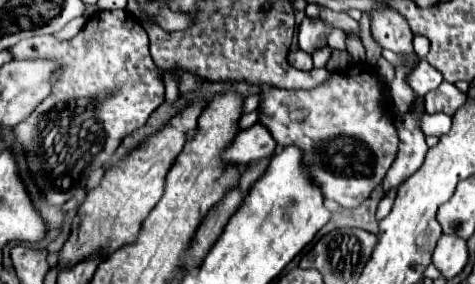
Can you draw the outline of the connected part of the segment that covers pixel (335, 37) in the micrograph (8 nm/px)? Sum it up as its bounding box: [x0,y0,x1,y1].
[328,29,346,51]

